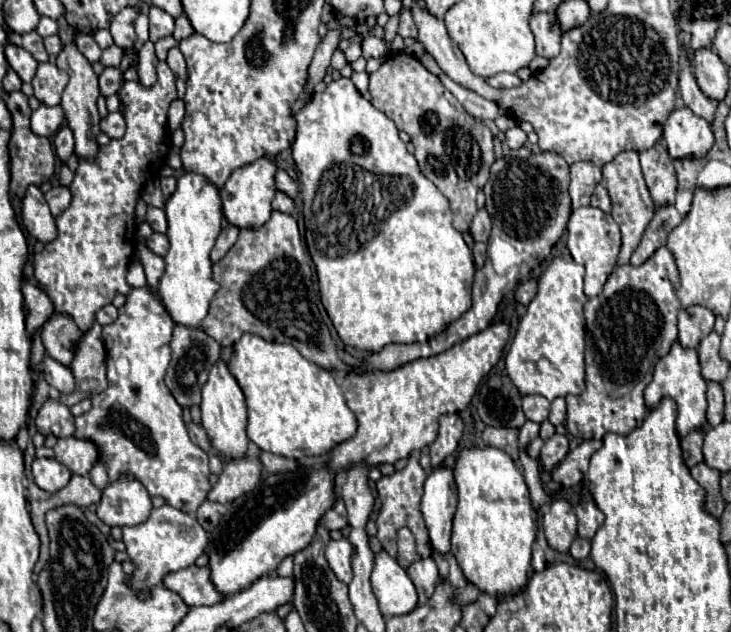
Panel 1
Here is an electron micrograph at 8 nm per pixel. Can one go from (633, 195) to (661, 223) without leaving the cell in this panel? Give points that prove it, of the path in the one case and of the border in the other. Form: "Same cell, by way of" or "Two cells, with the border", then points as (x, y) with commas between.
Two cells, with the border (629, 263), (648, 224), (650, 224), (654, 217), (655, 207)

